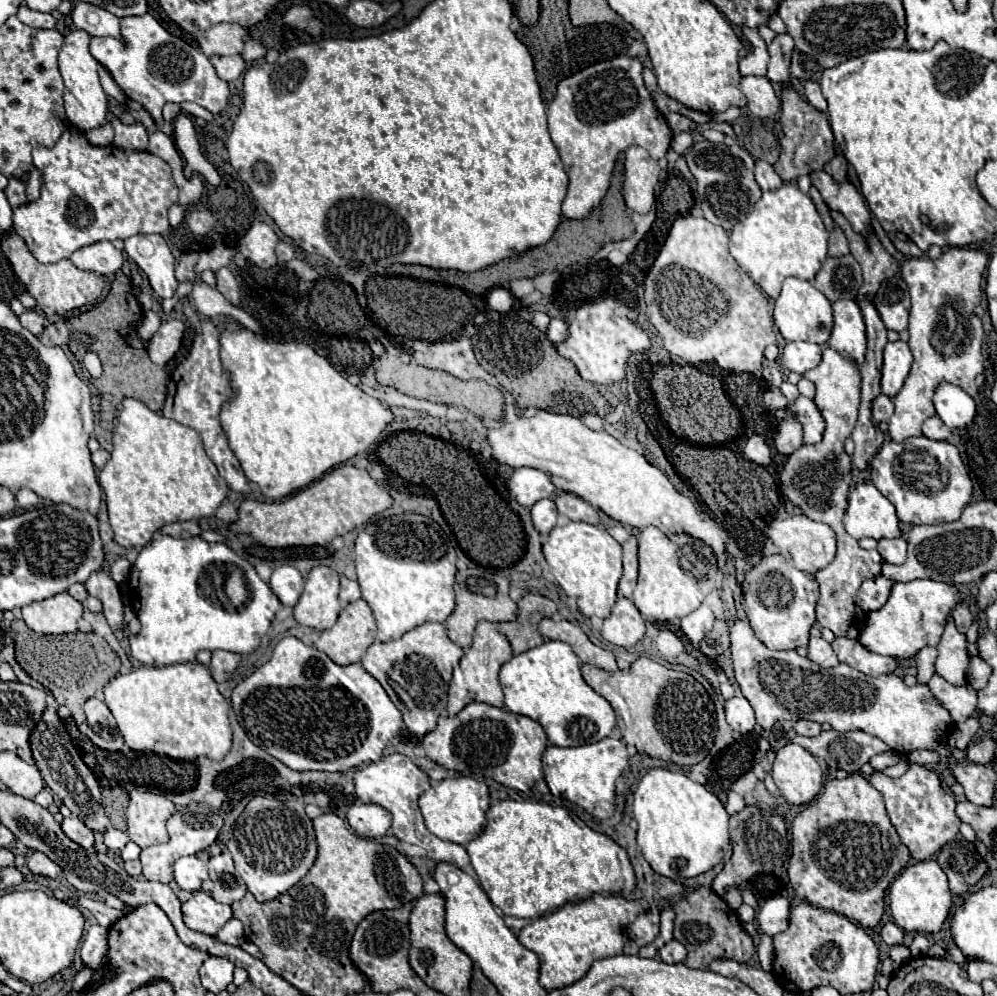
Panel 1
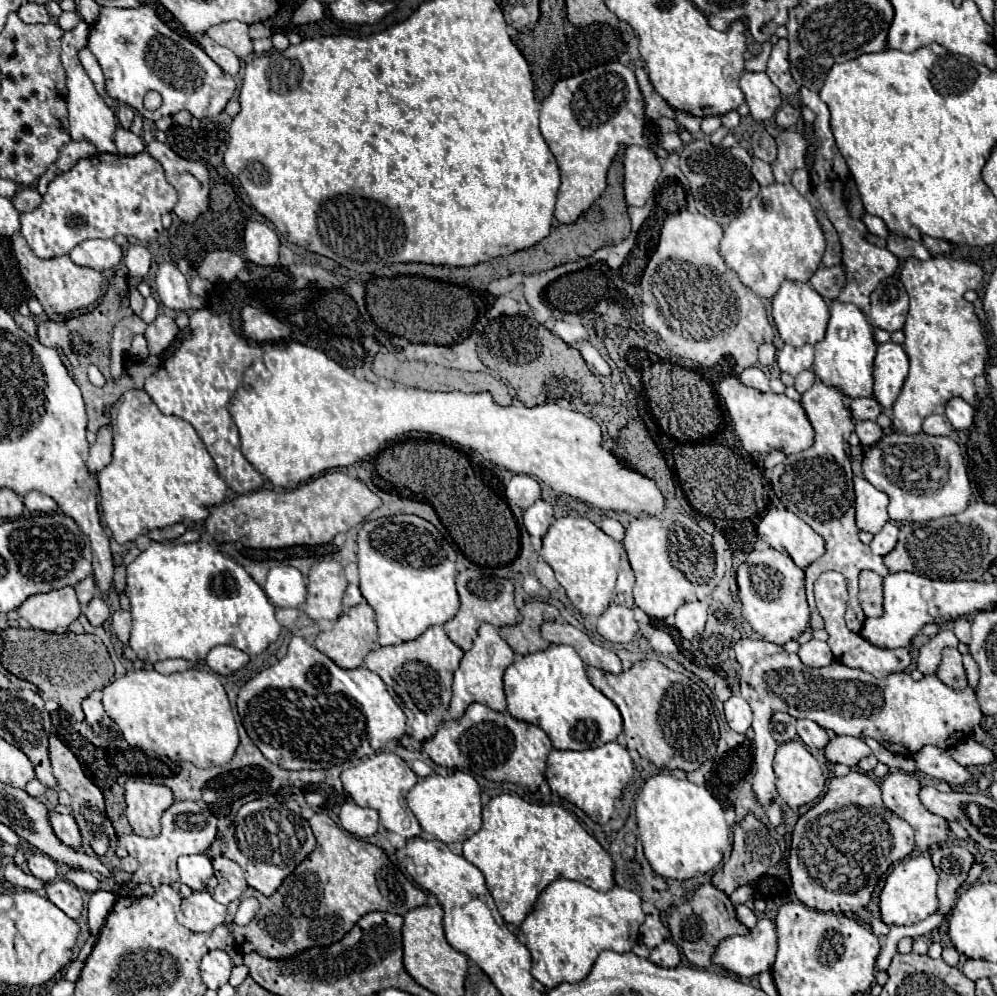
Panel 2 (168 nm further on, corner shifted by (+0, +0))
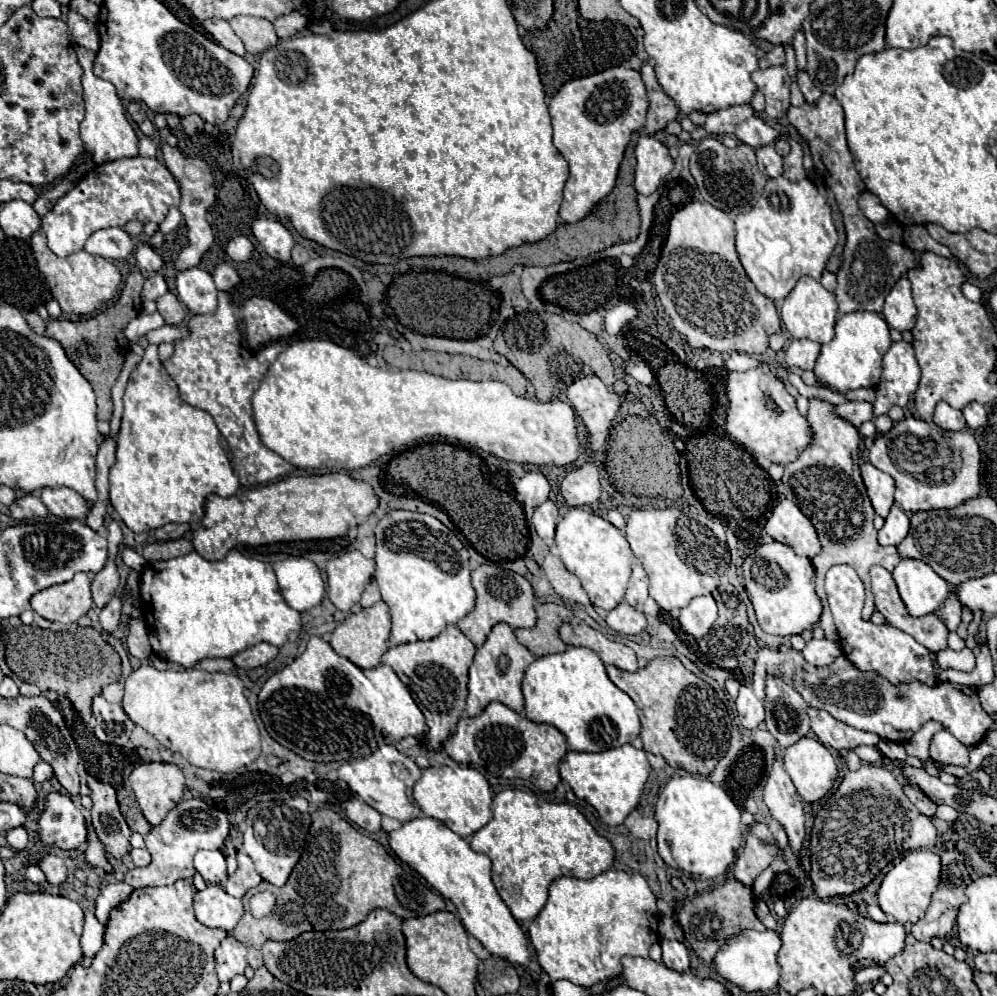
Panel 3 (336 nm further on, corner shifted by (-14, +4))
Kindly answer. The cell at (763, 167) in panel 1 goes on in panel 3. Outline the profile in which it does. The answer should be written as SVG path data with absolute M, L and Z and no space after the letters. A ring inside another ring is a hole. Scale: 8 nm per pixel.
M766 145L766 147L756 149L756 159L768 177L780 177L782 175L782 157L774 151L774 147Z

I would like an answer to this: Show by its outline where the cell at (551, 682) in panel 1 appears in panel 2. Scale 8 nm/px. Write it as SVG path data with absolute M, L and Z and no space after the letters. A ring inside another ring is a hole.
M550 645L544 651L516 657L504 671L508 713L520 721L538 725L550 737L554 749L592 749L616 741L622 731L618 707L604 697L586 677L584 663L568 645Z

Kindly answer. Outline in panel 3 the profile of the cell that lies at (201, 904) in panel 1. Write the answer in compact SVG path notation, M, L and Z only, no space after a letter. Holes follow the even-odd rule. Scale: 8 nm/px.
M208 885L204 891L196 893L194 911L202 925L232 931L240 921L244 907L240 899L228 895L220 885Z

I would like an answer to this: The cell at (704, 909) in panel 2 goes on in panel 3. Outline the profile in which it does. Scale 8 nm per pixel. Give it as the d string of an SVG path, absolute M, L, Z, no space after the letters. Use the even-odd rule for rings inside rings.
M734 879L726 881L722 887L716 887L708 893L698 895L692 901L686 901L678 913L678 923L684 931L686 941L692 947L692 951L706 963L712 961L714 953L724 945L724 941L728 937L732 937L744 929L756 929L756 931L766 929L762 925L762 921L756 917L756 893L750 887L746 887Z

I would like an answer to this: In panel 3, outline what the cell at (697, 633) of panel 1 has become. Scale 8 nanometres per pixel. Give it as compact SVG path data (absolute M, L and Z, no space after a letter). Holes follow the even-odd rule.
M712 595L694 597L688 607L680 609L678 617L682 629L692 637L704 637L716 621L716 603Z

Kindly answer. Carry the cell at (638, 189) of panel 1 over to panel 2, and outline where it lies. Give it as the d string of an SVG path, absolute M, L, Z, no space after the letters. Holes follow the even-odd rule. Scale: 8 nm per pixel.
M638 145L626 147L624 155L624 193L626 203L634 207L644 207L644 203L652 197L654 185L660 175L658 157Z

